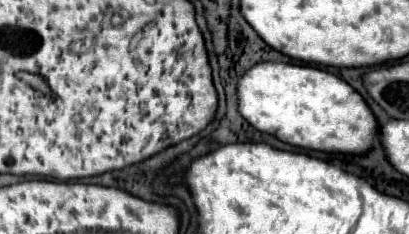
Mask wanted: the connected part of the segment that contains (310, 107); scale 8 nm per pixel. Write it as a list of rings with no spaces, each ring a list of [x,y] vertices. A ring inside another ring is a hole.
[[[256,64],[238,80],[238,108],[256,130],[308,150],[366,156],[380,142],[380,124],[366,100],[342,78],[314,66]]]

